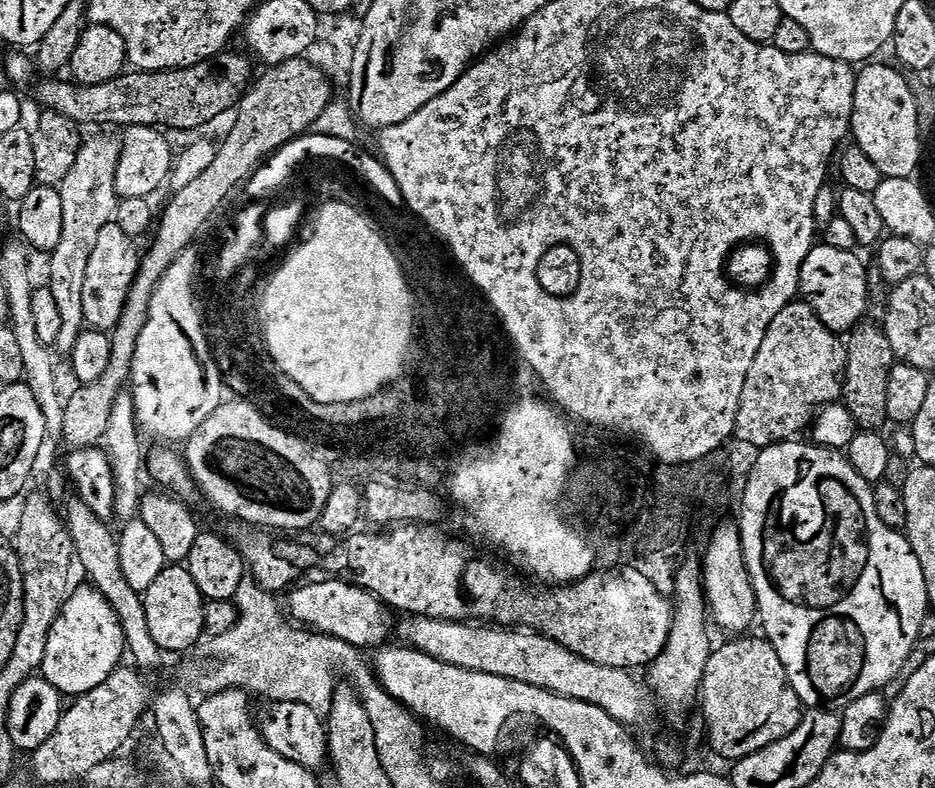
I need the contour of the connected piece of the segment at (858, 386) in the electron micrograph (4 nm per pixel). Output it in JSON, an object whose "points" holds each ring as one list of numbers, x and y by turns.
{"points":[[869,322,861,323,851,329,846,340,848,361,844,367,844,395,842,402,850,410,857,429,865,432,880,432,883,424,889,423,886,410,886,394,890,386,890,374,898,361,883,327,876,328]]}

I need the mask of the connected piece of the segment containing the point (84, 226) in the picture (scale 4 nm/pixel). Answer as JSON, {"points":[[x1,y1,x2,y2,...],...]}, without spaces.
{"points":[[92,136,83,141,78,158,58,187,62,194,63,226,62,239,50,254,50,278,46,280,54,302,58,304,62,325,54,345,55,351,64,356,71,355,75,342,85,329,82,314,82,287,85,281,86,265,94,252,95,243,102,227,115,219,120,203,116,190,116,171,120,161,122,144,112,136]]}

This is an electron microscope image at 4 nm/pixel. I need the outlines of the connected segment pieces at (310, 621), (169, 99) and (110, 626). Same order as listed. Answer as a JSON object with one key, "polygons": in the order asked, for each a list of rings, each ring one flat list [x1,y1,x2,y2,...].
{"polygons":[[[320,580,317,584,301,583,293,587,287,608,291,619,297,625,321,632,324,636,332,636,361,650,376,650,387,645,388,635,394,632,393,613,373,592,366,591,355,582,344,580]],[[225,50,213,60,169,72,128,70,117,80,101,84,67,84,63,78,48,78,36,96,40,99,41,109,62,114,78,126,121,124,124,130,177,128,180,132,192,132,195,128,214,123,223,112,231,113,254,83,253,61,247,55,244,57,242,53,232,51]],[[95,586,88,588,78,587,69,595,60,612,60,616,52,626,46,646,45,658,42,667,43,679,48,680,65,697,75,698,85,696,94,686,102,686,110,674,114,674,121,667,123,656,126,656,124,642,124,628,120,625,118,614,112,609,112,604]]]}

